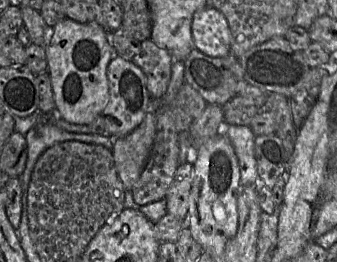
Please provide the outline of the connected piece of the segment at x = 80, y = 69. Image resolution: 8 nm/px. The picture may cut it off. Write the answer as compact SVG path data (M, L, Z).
M66 17L52 27L47 35L46 58L57 117L88 125L101 116L109 99L107 68L114 56L109 33L95 22L79 23Z

